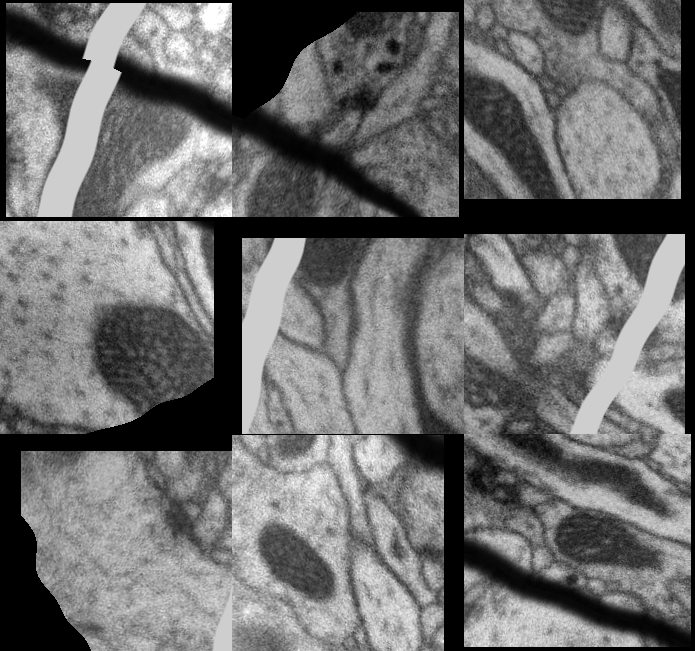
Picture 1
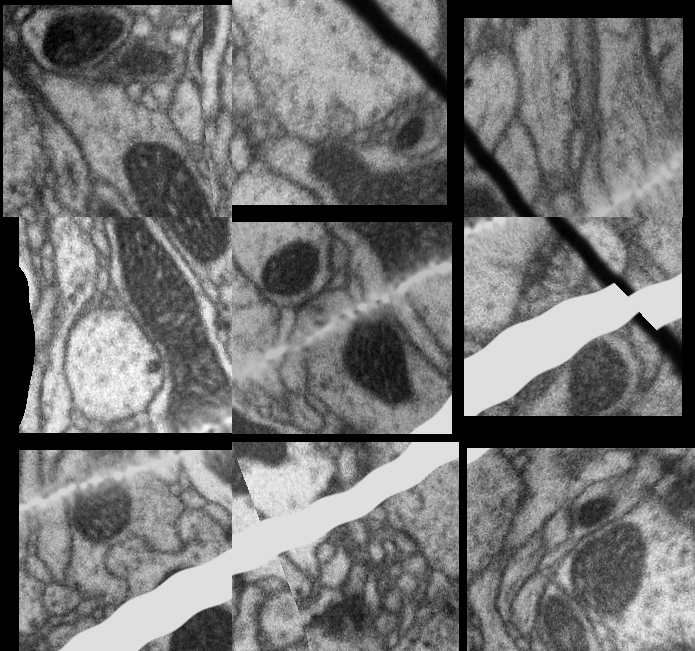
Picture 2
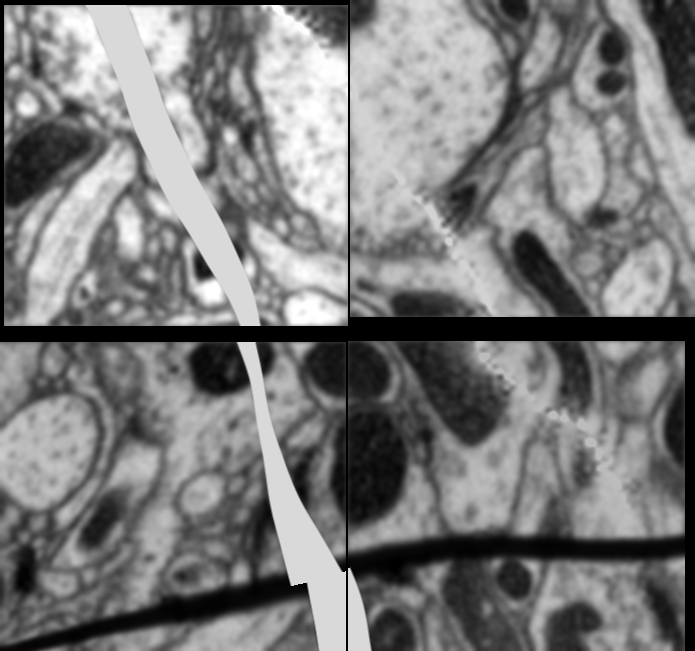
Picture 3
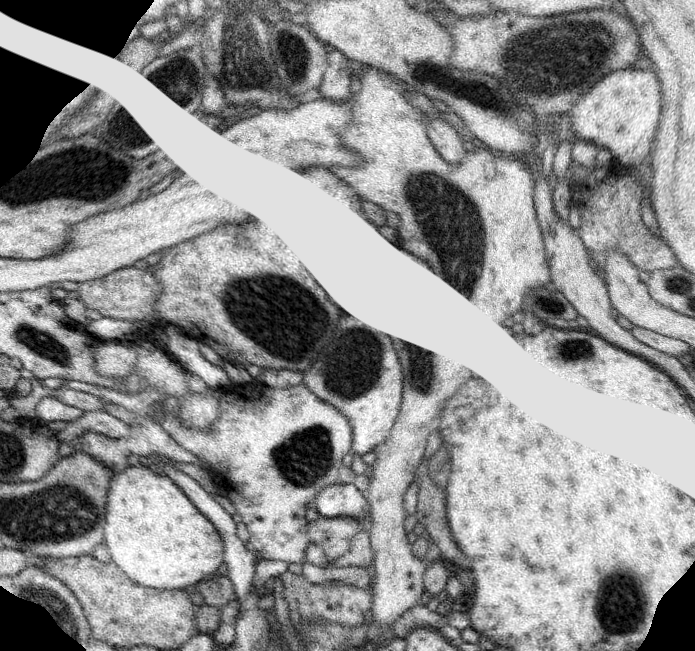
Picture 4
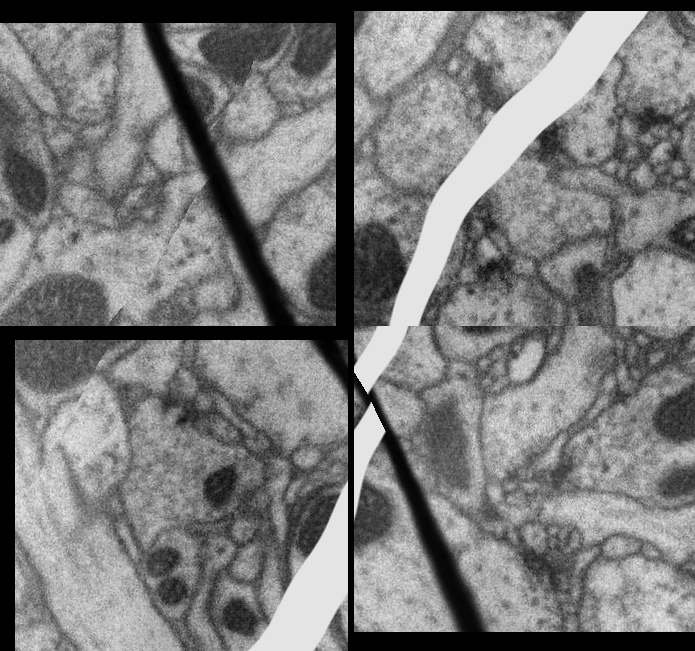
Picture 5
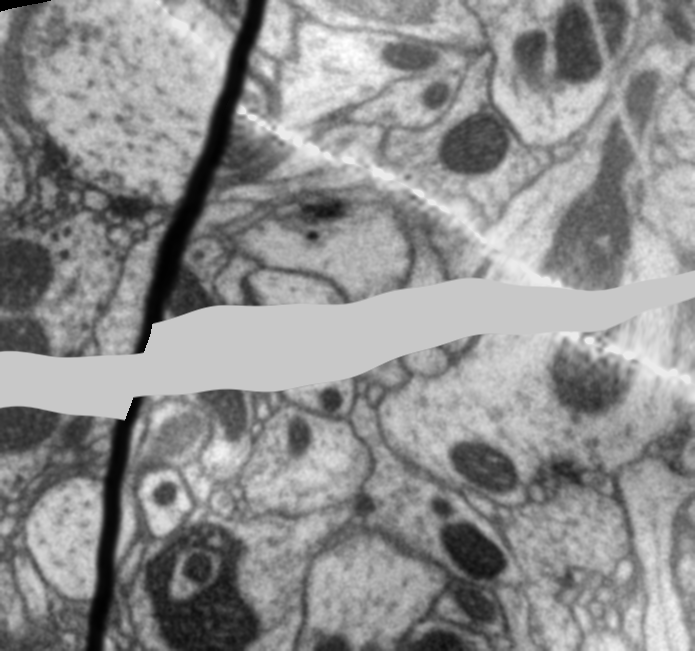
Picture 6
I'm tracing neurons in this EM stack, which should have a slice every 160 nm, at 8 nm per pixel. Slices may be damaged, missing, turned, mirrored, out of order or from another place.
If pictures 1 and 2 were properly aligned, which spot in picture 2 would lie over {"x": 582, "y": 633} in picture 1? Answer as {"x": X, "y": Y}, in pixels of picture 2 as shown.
{"x": 288, "y": 18}

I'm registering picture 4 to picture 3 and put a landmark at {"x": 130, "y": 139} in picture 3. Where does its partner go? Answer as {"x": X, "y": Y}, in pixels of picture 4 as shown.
{"x": 415, "y": 650}

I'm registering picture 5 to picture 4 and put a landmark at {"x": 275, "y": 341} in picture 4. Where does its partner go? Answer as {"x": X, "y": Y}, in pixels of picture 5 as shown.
{"x": 391, "y": 262}

